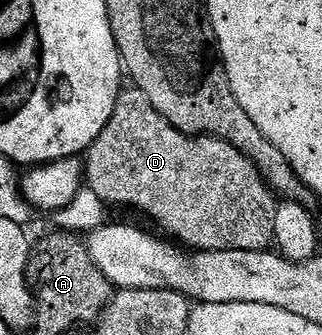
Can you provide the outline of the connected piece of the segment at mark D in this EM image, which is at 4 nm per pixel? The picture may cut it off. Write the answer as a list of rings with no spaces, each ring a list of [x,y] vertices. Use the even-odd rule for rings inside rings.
[[[133,87],[123,88],[119,93],[116,107],[112,111],[112,119],[108,119],[104,131],[100,131],[100,135],[86,150],[84,154],[84,181],[89,189],[96,191],[96,195],[100,195],[100,199],[107,207],[119,205],[122,209],[135,209],[136,212],[143,213],[148,220],[155,221],[167,233],[167,235],[165,234],[167,238],[194,251],[203,253],[208,251],[256,251],[257,249],[266,249],[274,241],[273,227],[279,202],[257,167],[236,147],[232,147],[227,141],[221,141],[219,137],[189,137],[176,127],[172,127],[172,123],[168,123],[168,119],[164,119],[164,115],[160,115],[160,111],[156,111],[156,107],[152,107],[148,95],[144,95],[144,91]]]

